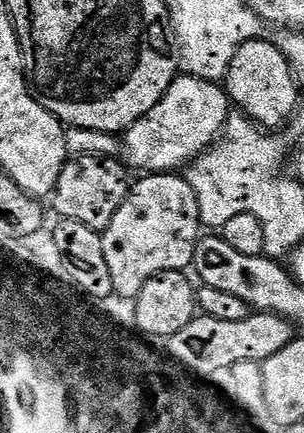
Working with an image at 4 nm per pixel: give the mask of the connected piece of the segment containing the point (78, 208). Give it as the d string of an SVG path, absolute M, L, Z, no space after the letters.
M117 156L70 157L60 171L52 202L59 218L76 219L76 223L85 223L101 231L108 227L108 223L112 223L112 215L120 211L120 203L124 203L130 194L131 184L131 170Z

